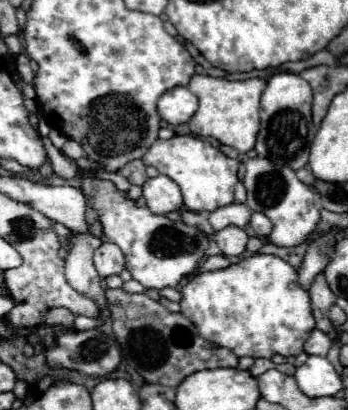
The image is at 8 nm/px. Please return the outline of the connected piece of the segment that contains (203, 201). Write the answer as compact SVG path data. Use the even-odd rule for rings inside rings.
M173 136L169 140L157 140L143 156L145 166L155 166L163 176L169 176L183 194L187 210L213 212L233 202L233 188L239 182L239 160L225 156L221 150L211 146L207 140L197 136Z

